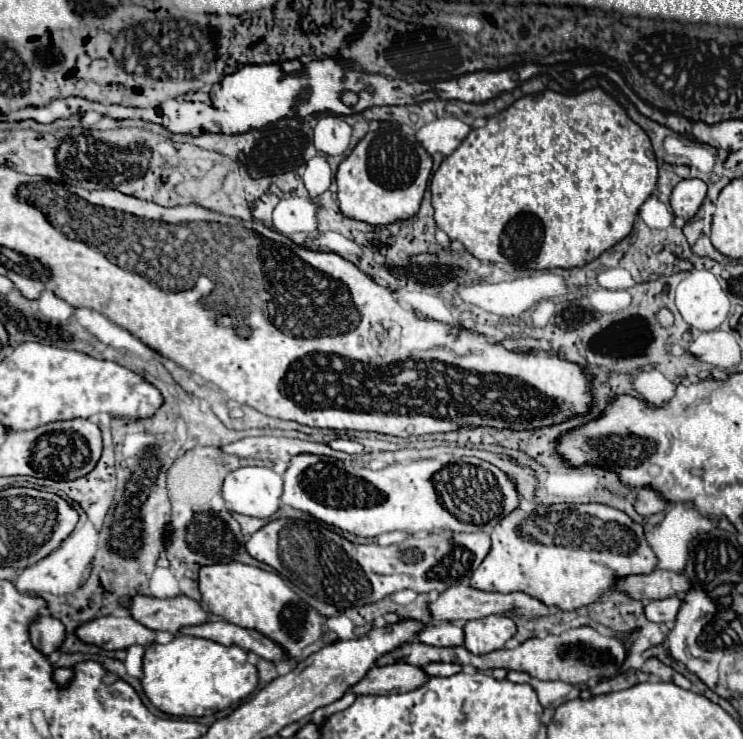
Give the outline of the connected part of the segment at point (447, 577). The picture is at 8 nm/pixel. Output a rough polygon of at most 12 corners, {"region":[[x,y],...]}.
{"region":[[274,519],[246,551],[338,609],[444,591],[490,553],[482,531],[350,543]]}

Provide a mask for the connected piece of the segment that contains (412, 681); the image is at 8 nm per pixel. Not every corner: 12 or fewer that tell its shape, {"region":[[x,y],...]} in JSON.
{"region":[[410,663],[372,667],[356,695],[390,695],[426,685],[430,675]]}

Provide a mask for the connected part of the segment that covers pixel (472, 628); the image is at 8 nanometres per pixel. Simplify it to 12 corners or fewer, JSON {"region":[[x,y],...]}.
{"region":[[506,615],[464,625],[464,647],[474,655],[502,649],[516,635]]}

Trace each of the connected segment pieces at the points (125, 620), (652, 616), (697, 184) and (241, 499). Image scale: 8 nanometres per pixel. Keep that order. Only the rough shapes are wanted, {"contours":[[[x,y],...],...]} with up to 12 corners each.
{"contours":[[[98,617],[76,629],[102,649],[150,645],[156,635],[132,617]],[[682,599],[650,601],[644,613],[650,621],[674,621]],[[684,179],[674,187],[670,205],[690,221],[706,199],[706,183]],[[268,467],[226,475],[228,511],[270,517],[282,477]]]}

